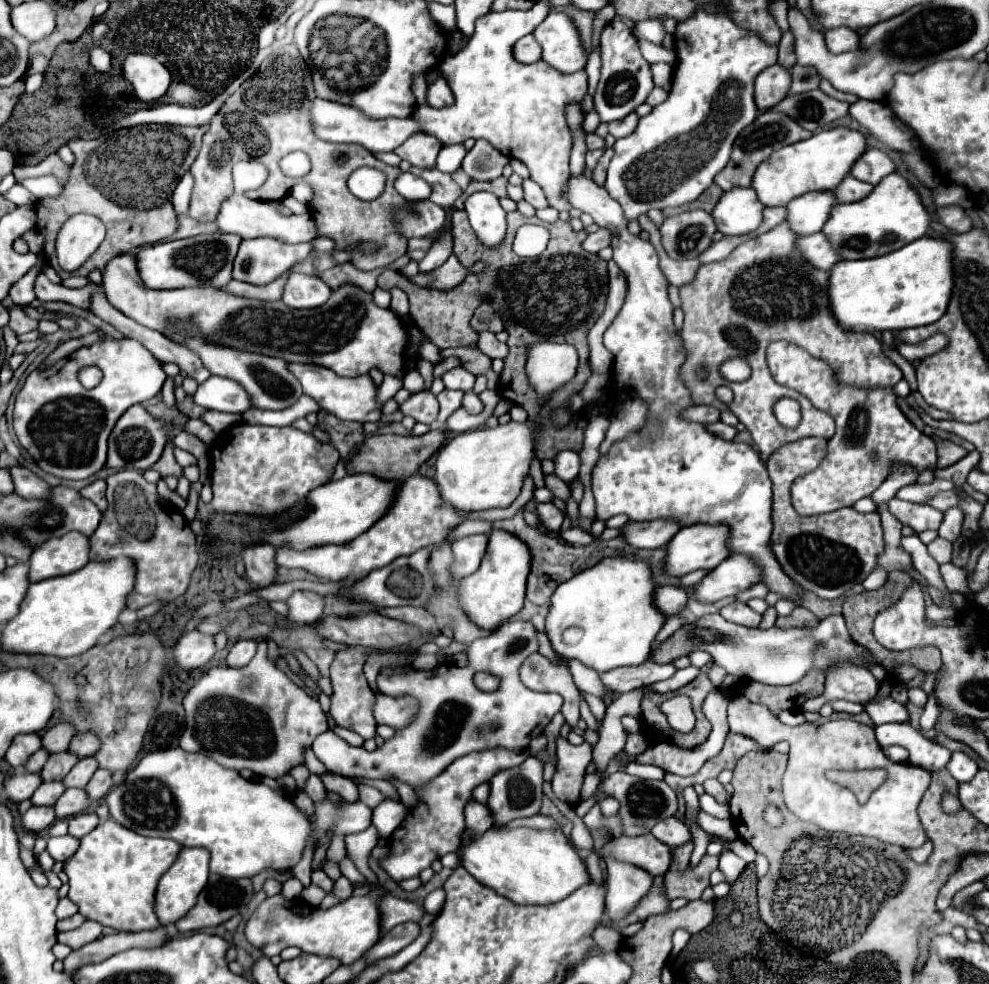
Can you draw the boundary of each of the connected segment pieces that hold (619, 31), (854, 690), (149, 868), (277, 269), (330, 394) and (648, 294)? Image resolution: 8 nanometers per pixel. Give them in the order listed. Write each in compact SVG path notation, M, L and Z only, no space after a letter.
M612 21L604 27L600 37L600 47L602 47L602 75L594 95L594 107L600 119L604 123L610 123L616 119L624 119L638 105L642 105L650 95L650 91L654 89L654 83L652 83L650 63L642 57L638 39L622 21Z
M838 661L826 671L826 691L818 698L806 701L800 712L819 712L825 703L836 699L846 699L864 705L876 695L876 691L878 681L868 669L852 665L850 661Z
M116 821L100 823L92 833L82 837L80 849L74 857L64 861L68 875L68 899L78 905L86 919L116 931L146 931L156 929L154 917L154 891L162 873L176 861L182 845L170 839L138 837L130 829L122 829Z
M270 237L244 239L240 243L232 275L238 281L266 285L302 263L310 251L311 242L288 245Z
M290 363L288 365L292 375L300 381L304 395L312 397L314 401L320 403L320 407L326 413L336 415L338 419L344 421L380 421L380 405L376 403L376 391L378 387L370 379L370 375L360 375L360 377L340 377L332 369L320 367L320 365L304 365L304 363Z
M584 175L572 177L568 201L572 207L588 213L598 227L612 233L612 259L626 275L628 291L622 311L604 333L604 345L614 353L612 371L616 391L630 387L648 403L646 425L638 433L614 443L608 455L602 455L592 469L596 517L606 521L624 513L630 521L674 517L684 525L726 523L732 529L728 541L730 551L754 557L762 567L762 583L794 605L800 605L802 587L794 585L782 569L778 569L778 563L770 553L772 491L766 465L760 461L758 451L746 443L718 439L708 433L704 425L680 417L680 411L692 405L690 393L678 377L686 353L682 353L682 339L672 323L674 309L668 299L668 279L660 271L656 249L650 241L628 231L628 221L624 219L618 201L592 179Z

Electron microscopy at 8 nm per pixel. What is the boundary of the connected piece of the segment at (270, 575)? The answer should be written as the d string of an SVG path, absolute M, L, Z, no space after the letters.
M258 543L242 549L242 559L246 565L246 575L250 581L258 585L270 585L276 579L276 565L274 565L274 545Z

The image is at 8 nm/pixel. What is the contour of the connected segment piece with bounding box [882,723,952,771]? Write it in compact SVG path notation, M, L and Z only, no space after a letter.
M886 723L882 725L882 747L900 745L908 749L908 761L924 769L944 769L950 761L952 751L928 739L920 729L914 729L910 723Z

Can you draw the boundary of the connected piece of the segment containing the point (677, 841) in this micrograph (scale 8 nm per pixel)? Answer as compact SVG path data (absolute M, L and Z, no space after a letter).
M668 817L660 823L654 825L652 829L652 835L658 837L662 843L666 843L668 847L676 847L676 845L682 845L684 841L692 841L692 835L688 831L686 825L682 825L676 817Z

